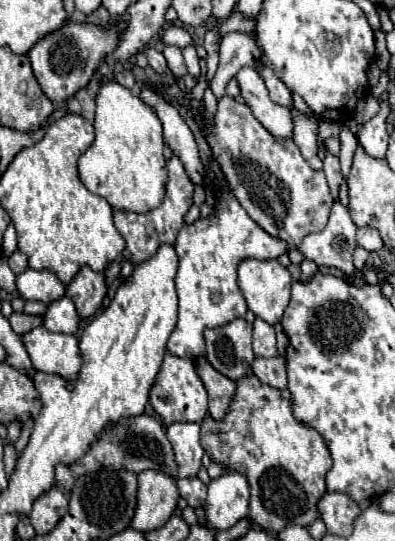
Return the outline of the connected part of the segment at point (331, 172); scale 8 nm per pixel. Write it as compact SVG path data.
M325 144L321 146L323 152L325 152L325 158L323 158L323 172L327 176L327 182L329 182L329 188L333 192L333 198L337 198L339 194L339 186L343 182L343 176L341 176L341 166L339 166L339 156L333 156Z

